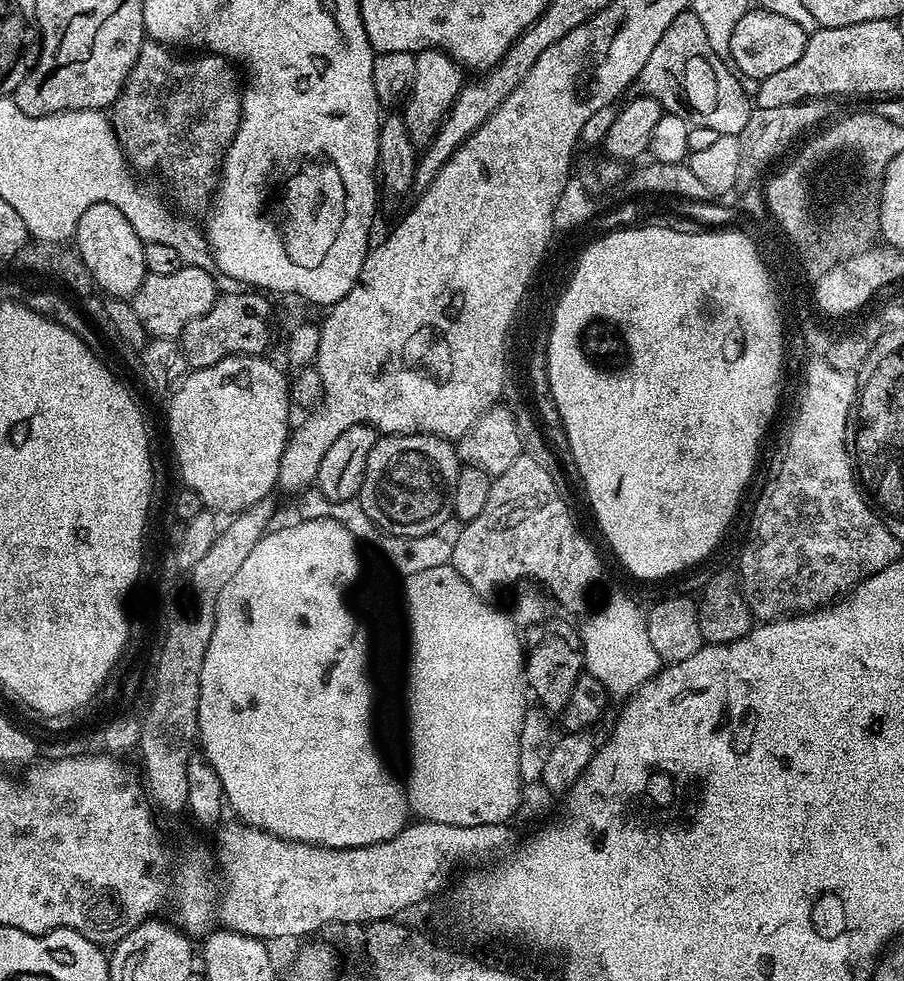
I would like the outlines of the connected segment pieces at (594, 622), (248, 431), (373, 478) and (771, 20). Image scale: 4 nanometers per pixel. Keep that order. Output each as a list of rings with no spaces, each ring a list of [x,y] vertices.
[[[616,592],[580,628],[587,675],[598,678],[609,697],[627,698],[659,674],[662,661],[650,642],[647,615],[628,596]]]
[[[227,356],[222,358],[222,362],[214,362],[214,366],[197,368],[189,371],[188,376],[182,382],[182,386],[177,392],[172,393],[168,404],[168,436],[172,439],[172,452],[176,455],[176,464],[180,467],[180,476],[184,479],[183,487],[189,492],[198,494],[198,498],[204,503],[205,509],[217,514],[235,514],[244,512],[250,506],[254,506],[259,500],[269,499],[272,488],[277,487],[276,479],[280,469],[280,459],[284,453],[284,447],[288,445],[290,435],[290,423],[288,415],[294,411],[294,403],[289,395],[289,377],[284,377],[285,369],[279,368],[276,364],[271,364],[264,356]]]
[[[415,432],[409,436],[384,434],[379,437],[366,458],[364,481],[360,487],[359,502],[373,522],[387,532],[400,536],[424,536],[439,533],[443,524],[453,519],[454,490],[462,461],[456,454],[453,441],[443,436],[423,436]]]
[[[756,6],[746,12],[734,28],[729,57],[737,73],[762,81],[770,78],[770,74],[778,74],[778,70],[786,70],[786,66],[798,62],[798,58],[802,58],[802,50],[806,50],[808,37],[809,33],[804,32],[796,22]]]

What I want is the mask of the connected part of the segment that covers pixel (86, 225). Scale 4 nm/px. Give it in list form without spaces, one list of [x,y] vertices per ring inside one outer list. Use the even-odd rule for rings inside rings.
[[[95,204],[78,218],[74,248],[92,275],[95,287],[108,298],[131,298],[142,286],[148,272],[144,261],[144,241],[134,234],[134,226],[126,222],[126,214],[118,206]]]

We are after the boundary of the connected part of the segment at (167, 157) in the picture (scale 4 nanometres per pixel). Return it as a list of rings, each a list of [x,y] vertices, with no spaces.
[[[145,39],[118,98],[112,104],[110,119],[128,164],[137,173],[160,171],[161,178],[172,183],[172,196],[184,207],[183,215],[195,218],[211,205],[220,165],[240,125],[242,92],[238,84],[236,88],[237,69],[225,56],[203,54],[187,60],[172,52],[175,51],[169,45]]]

